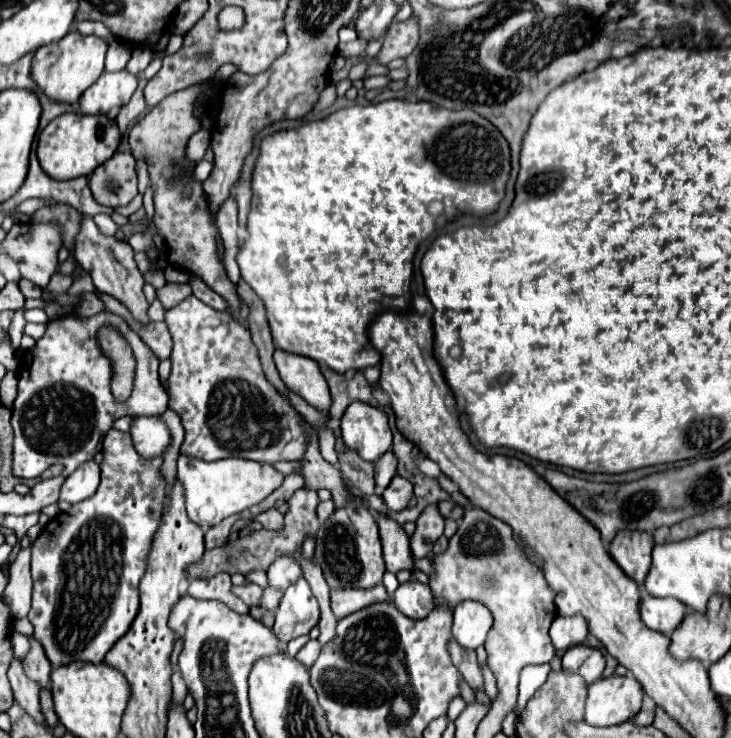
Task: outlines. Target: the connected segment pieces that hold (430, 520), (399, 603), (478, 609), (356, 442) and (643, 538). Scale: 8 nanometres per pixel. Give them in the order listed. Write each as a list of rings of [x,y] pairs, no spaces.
[[[436,504],[426,506],[420,518],[416,520],[416,532],[410,538],[414,558],[424,558],[432,550],[434,542],[442,536],[442,532],[444,532],[444,518],[438,512],[438,506]]]
[[[418,580],[400,584],[394,592],[394,604],[408,618],[426,618],[434,610],[430,588]]]
[[[462,602],[458,608],[454,608],[454,624],[452,624],[452,636],[464,646],[464,648],[478,648],[486,642],[486,634],[492,626],[490,612],[478,604],[478,602]]]
[[[350,404],[342,416],[342,440],[364,460],[378,460],[392,446],[388,416],[370,404]]]
[[[622,530],[610,542],[610,554],[616,564],[644,588],[644,578],[652,564],[652,534]]]

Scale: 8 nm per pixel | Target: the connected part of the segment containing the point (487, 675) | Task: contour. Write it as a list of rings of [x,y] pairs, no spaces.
[[[480,664],[480,670],[482,670],[482,676],[484,676],[484,690],[486,690],[488,698],[490,698],[490,700],[494,700],[494,698],[496,698],[496,694],[498,694],[494,674],[492,674],[492,672],[490,672],[490,668],[488,668],[488,666],[484,666],[484,664]]]

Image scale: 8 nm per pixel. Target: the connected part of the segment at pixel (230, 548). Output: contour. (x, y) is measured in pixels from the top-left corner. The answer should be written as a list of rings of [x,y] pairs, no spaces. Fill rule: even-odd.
[[[302,488],[298,492],[294,492],[294,496],[288,500],[288,512],[284,516],[284,526],[280,530],[258,530],[252,532],[248,536],[240,536],[236,540],[226,542],[224,546],[218,546],[214,550],[204,552],[202,556],[202,564],[194,564],[194,568],[190,568],[190,578],[210,578],[216,576],[218,572],[228,572],[228,574],[248,574],[254,570],[268,570],[268,566],[284,554],[292,554],[296,552],[298,546],[302,546],[302,542],[306,538],[314,538],[316,530],[318,530],[318,516],[316,516],[316,506],[318,506],[318,494],[314,490]]]

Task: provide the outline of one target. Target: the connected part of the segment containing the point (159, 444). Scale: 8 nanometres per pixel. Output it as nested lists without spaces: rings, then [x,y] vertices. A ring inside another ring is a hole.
[[[159,415],[135,417],[130,434],[134,448],[146,458],[162,456],[164,448],[170,444],[168,428]]]

